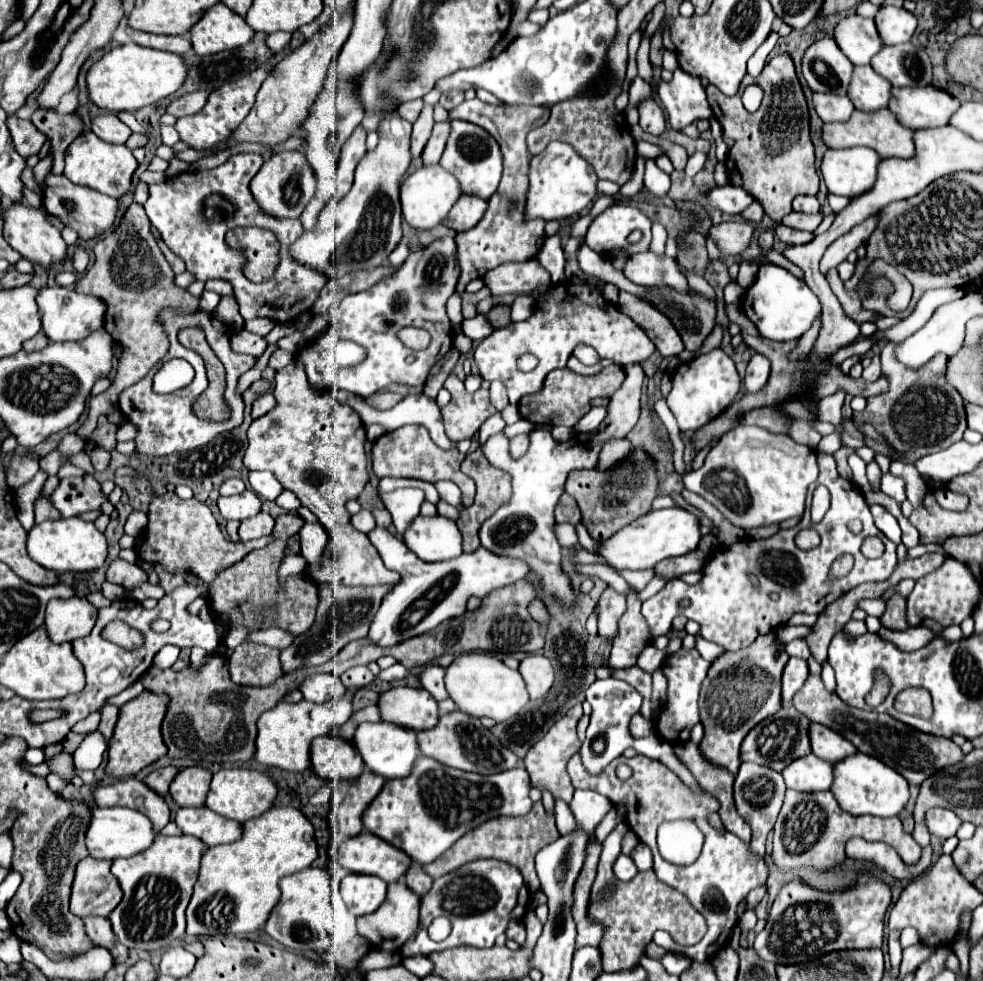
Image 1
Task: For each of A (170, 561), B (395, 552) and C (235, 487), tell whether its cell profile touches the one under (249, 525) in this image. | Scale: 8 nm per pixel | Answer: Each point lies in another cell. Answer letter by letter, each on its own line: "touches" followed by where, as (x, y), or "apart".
A: touches (255, 538)
B: apart
C: apart

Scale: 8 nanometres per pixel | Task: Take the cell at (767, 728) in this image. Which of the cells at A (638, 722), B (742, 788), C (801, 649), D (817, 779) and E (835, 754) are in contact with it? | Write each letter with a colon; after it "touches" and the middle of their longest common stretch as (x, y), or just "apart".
A: apart
B: touches (762, 765)
C: apart
D: touches (794, 760)
E: touches (808, 738)

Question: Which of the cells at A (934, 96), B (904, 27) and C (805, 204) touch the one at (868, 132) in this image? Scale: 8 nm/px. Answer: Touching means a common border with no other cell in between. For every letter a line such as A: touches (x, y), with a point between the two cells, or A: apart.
A: touches (899, 120)
B: apart
C: apart

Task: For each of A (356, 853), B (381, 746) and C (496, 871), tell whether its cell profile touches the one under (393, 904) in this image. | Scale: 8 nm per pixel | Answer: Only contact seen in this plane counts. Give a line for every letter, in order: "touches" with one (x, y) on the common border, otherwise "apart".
A: touches (395, 882)
B: apart
C: touches (417, 927)

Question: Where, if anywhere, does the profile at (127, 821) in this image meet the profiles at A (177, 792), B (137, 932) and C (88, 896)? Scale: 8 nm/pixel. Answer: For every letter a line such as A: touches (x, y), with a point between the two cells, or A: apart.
A: apart
B: touches (138, 852)
C: touches (99, 859)

